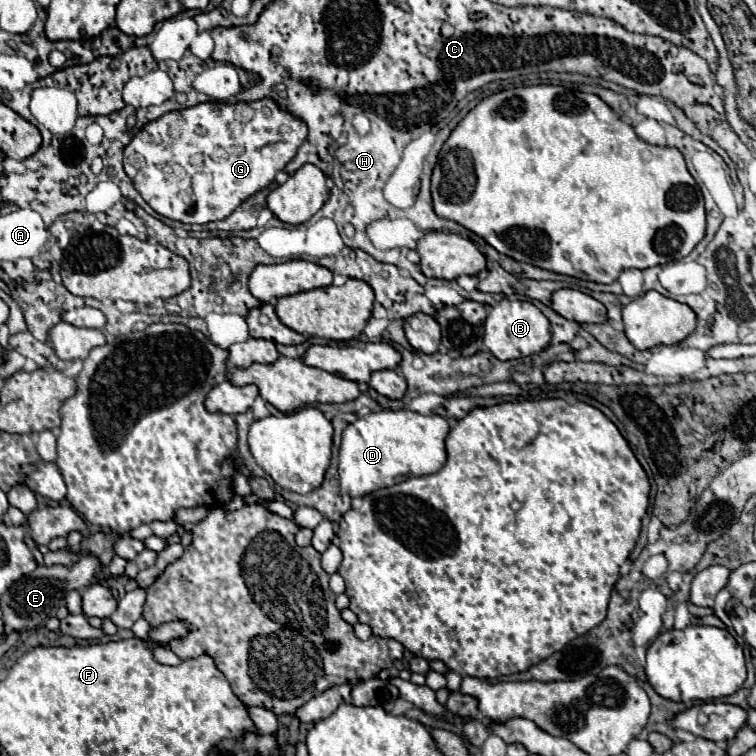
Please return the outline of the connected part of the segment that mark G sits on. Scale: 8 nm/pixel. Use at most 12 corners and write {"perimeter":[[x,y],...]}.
{"perimeter":[[275,100],[145,124],[135,190],[183,224],[227,218],[307,136]]}

